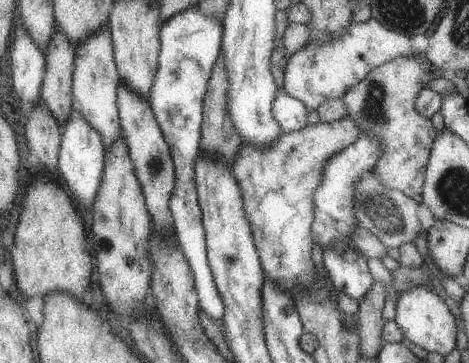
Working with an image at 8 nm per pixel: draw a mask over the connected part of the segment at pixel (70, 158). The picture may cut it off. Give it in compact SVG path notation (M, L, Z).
M76 108L72 110L72 116L64 122L61 134L60 148L58 150L58 173L66 180L68 193L74 200L78 210L92 210L92 204L96 200L96 192L100 190L100 180L104 176L105 148L100 132L96 132L84 116Z

